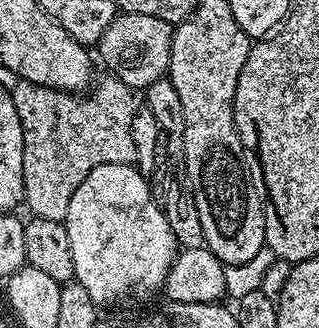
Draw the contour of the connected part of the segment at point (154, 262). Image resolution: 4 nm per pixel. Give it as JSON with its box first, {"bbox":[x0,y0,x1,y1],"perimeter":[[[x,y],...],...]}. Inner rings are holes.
{"bbox":[64,164,179,305],"perimeter":[[[134,164],[99,165],[95,169],[91,169],[91,173],[87,173],[87,177],[83,177],[79,189],[75,189],[75,197],[71,197],[71,205],[67,205],[67,217],[64,225],[67,229],[67,237],[71,237],[71,261],[73,262],[73,274],[76,282],[81,283],[83,289],[87,289],[87,293],[91,293],[94,303],[98,305],[117,303],[120,299],[131,298],[132,295],[149,295],[152,291],[160,292],[164,288],[165,278],[171,269],[173,258],[176,257],[179,246],[172,235],[171,227],[168,225],[167,217],[162,210],[162,204],[158,202],[153,194],[150,180],[142,175]]]}

